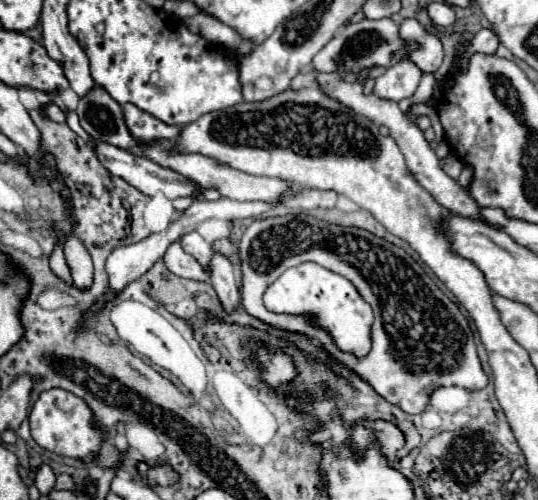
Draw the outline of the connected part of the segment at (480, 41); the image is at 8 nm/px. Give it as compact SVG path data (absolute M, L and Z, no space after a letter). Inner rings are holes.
M488 28L480 30L480 32L472 38L470 46L464 50L462 58L458 60L458 68L460 68L460 70L466 70L466 62L468 62L468 58L470 58L474 52L494 54L496 48L498 48L498 44L500 44L500 40L498 40L498 36L496 36L492 30L488 30Z

